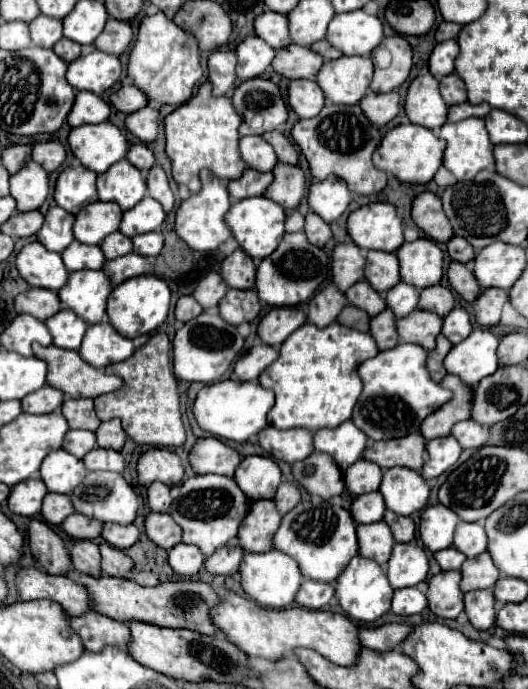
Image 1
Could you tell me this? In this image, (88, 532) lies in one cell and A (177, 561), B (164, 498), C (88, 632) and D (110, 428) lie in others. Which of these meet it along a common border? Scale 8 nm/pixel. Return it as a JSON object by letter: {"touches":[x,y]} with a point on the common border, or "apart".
{"A":"apart","B":"apart","C":"apart","D":"apart"}

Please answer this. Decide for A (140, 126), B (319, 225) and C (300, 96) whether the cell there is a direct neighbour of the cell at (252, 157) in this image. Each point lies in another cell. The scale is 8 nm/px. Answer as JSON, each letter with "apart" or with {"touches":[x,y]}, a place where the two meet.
{"A":"apart","B":"apart","C":"apart"}

